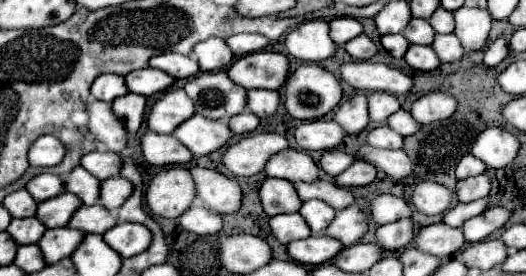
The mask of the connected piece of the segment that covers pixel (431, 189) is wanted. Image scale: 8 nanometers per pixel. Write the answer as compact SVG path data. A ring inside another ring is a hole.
M423 181L413 189L413 205L425 215L439 215L447 211L451 199L453 193L445 185L433 181Z

